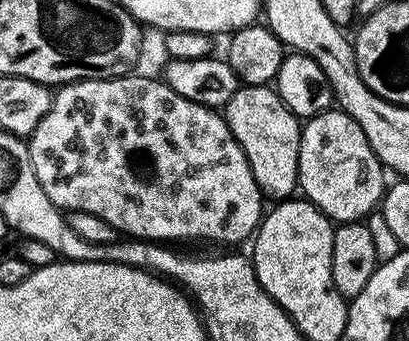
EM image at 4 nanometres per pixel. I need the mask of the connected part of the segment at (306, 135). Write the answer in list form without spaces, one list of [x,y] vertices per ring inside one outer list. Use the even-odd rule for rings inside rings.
[[[336,107],[303,122],[298,171],[299,192],[333,223],[367,218],[379,206],[386,188],[386,169],[371,149],[362,128]]]

